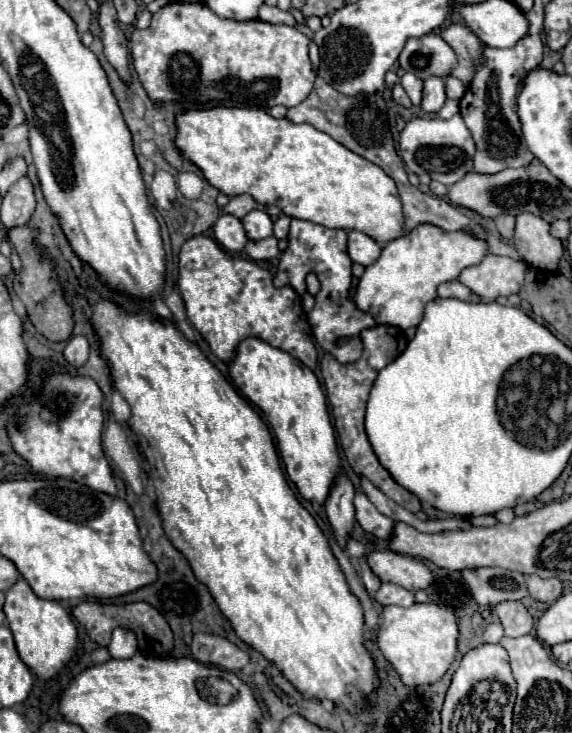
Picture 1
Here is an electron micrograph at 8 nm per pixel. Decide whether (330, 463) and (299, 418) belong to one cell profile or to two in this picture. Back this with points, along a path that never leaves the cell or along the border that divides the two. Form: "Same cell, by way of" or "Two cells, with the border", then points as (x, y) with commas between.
Same cell, by way of (316, 449)

